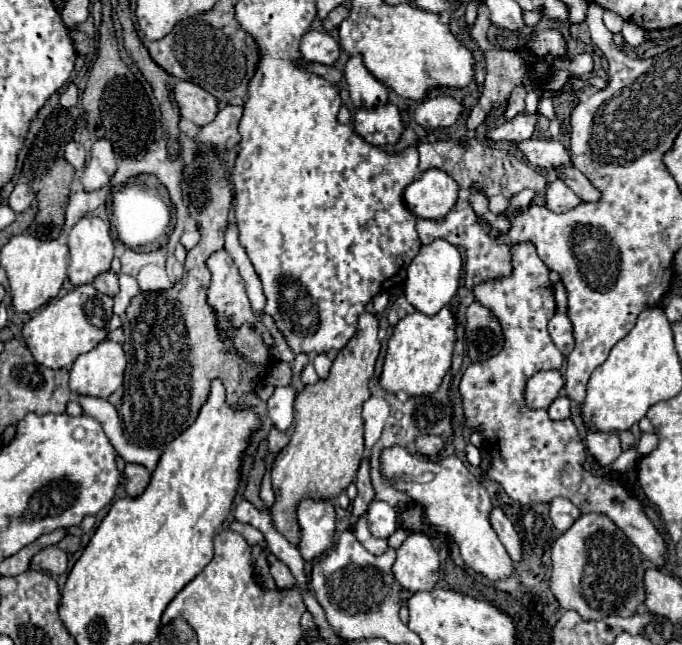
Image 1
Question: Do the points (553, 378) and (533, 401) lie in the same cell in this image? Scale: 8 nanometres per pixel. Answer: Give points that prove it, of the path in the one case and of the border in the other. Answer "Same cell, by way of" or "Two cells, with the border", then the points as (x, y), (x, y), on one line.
Same cell, by way of (556, 387)

